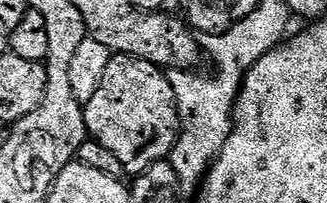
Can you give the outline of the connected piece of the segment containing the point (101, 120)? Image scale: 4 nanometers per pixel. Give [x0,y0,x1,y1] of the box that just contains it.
[84,55,178,177]

